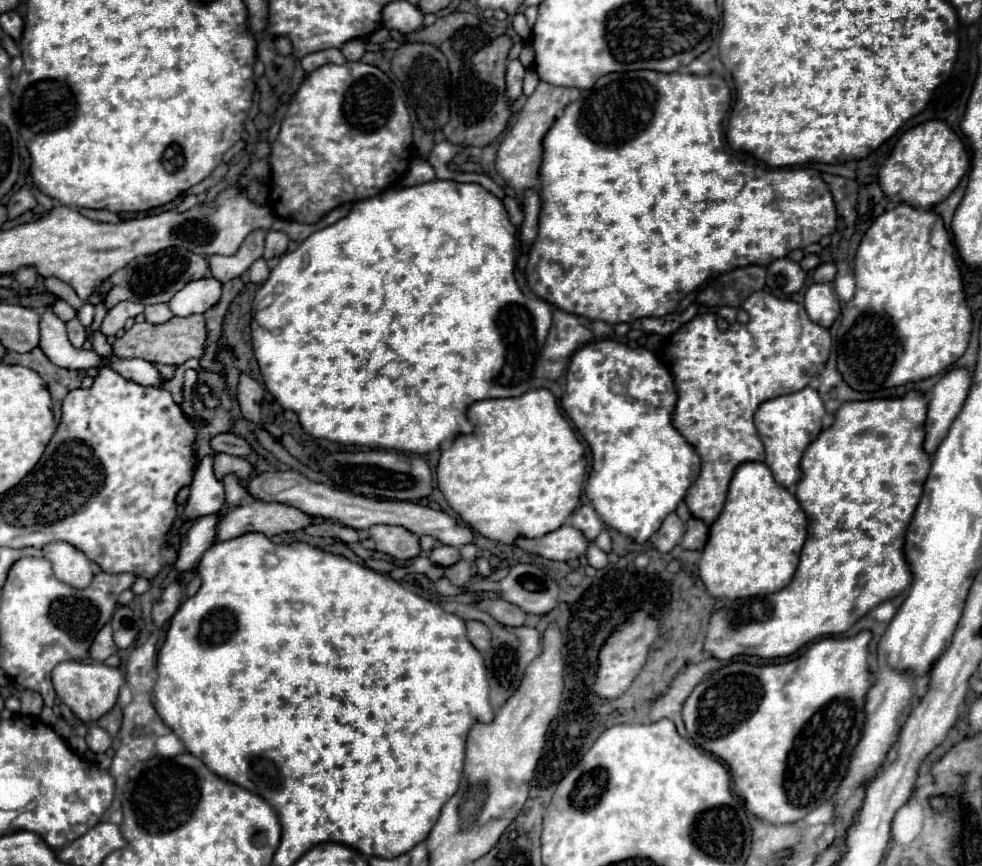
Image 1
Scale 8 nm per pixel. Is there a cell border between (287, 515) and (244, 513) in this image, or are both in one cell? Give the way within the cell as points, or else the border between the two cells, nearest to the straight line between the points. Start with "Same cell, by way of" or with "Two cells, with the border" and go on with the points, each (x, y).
Same cell, by way of (266, 511)

